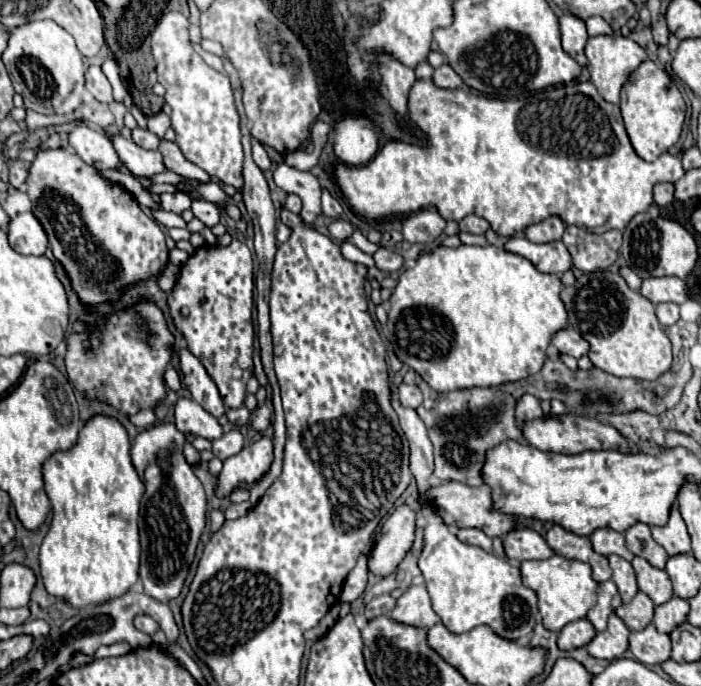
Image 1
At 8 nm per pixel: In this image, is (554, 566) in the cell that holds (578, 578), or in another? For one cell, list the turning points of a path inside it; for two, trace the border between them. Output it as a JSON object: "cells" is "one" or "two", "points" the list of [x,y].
{"cells":"one","points":[[564,578]]}

